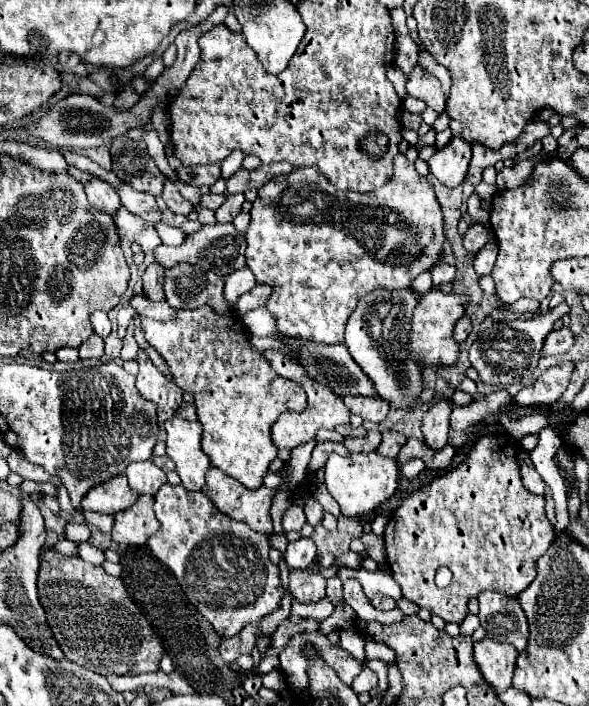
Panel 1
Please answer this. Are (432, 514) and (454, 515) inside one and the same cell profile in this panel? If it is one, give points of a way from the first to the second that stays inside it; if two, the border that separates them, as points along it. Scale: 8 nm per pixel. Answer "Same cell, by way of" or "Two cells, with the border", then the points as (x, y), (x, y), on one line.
Same cell, by way of (443, 512)

